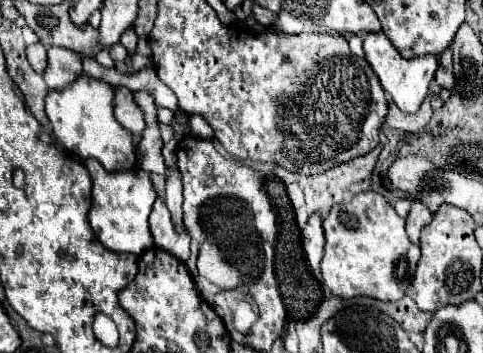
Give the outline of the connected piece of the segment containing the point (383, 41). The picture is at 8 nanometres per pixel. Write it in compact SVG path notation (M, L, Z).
M370 33L364 37L364 51L366 59L372 65L374 73L378 75L382 89L392 97L396 107L404 113L416 113L422 105L422 101L428 95L428 85L434 79L434 73L438 69L438 57L414 57L414 59L404 59L400 53L394 49L390 39L384 33Z

